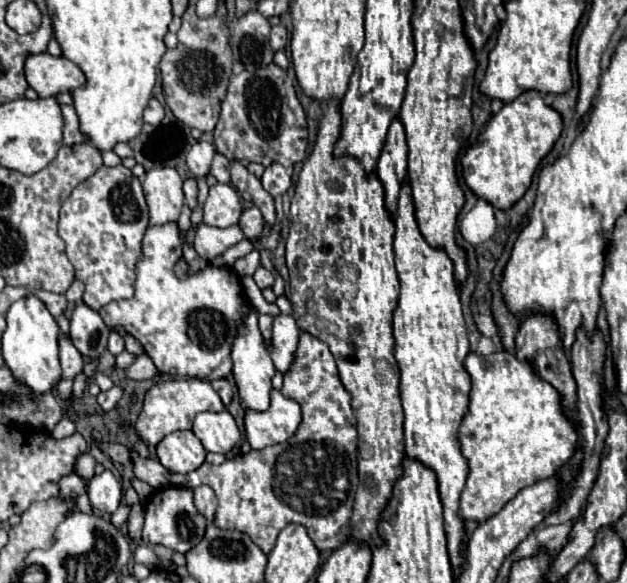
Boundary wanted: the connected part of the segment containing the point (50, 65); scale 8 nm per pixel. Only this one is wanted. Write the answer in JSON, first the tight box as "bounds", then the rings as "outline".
{"bounds":[25,52,85,96],"outline":[[[47,52],[33,54],[25,60],[25,76],[29,86],[41,96],[57,96],[59,92],[73,92],[75,88],[85,86],[85,74],[77,64]]]}

